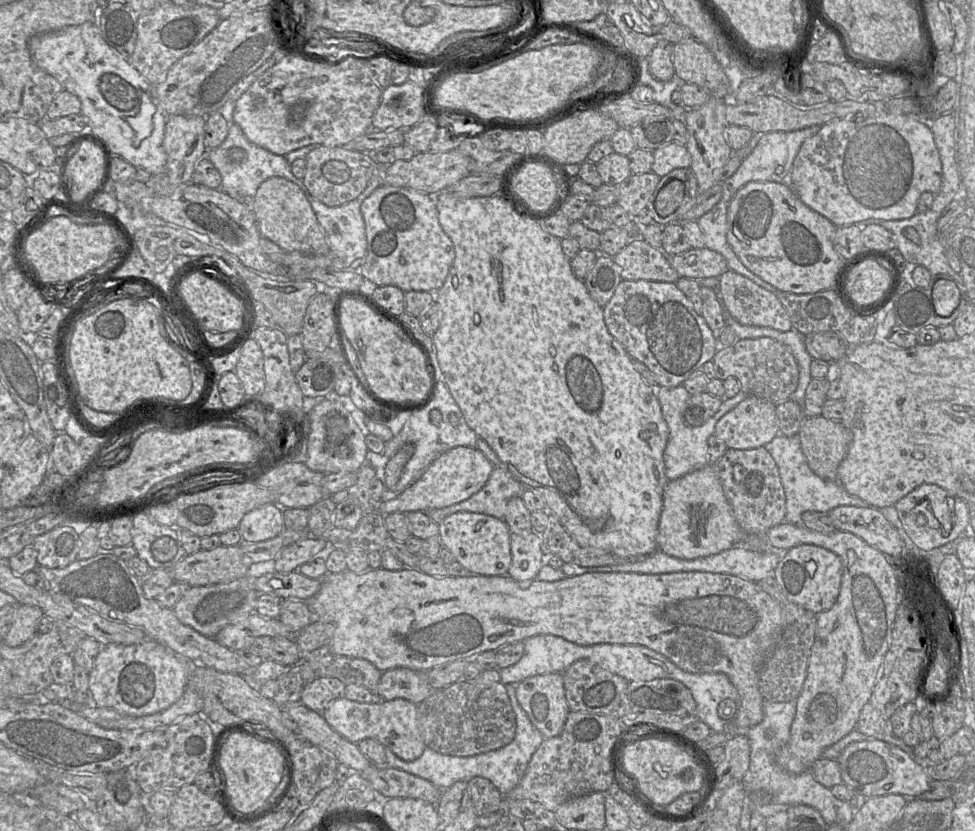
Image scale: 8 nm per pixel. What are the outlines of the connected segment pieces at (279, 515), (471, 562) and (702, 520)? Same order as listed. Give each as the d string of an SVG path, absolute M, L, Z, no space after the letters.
M267 503L248 512L238 526L241 543L266 541L281 533L284 529L283 509L276 503Z
M457 512L445 517L439 524L439 538L463 565L474 575L507 575L512 562L510 530L503 519L475 512Z
M710 463L667 482L658 524L658 550L675 558L693 560L742 545L743 538L743 532L725 497L715 464Z

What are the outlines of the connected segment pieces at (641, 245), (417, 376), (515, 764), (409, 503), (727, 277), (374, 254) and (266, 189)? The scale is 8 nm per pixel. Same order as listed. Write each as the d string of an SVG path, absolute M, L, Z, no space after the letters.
M642 237L632 240L615 256L623 280L648 280L676 283L681 278L672 267L669 257L651 246Z
M355 299L341 303L341 323L356 352L361 372L379 397L396 405L413 404L424 397L429 387L424 357L395 324Z
M506 684L513 711L516 715L516 732L514 739L507 745L485 753L473 756L450 756L425 748L422 755L413 761L403 761L389 748L385 747L386 765L399 769L428 780L440 789L447 789L458 781L469 781L473 777L480 776L490 780L502 795L510 792L522 779L532 755L544 740L541 732L532 724L526 712L520 706L516 697L516 685Z
M468 446L454 447L434 459L422 475L400 494L388 494L386 490L386 498L377 505L377 511L382 515L387 515L393 512L428 511L451 506L470 498L473 494L481 490L488 481L493 468L493 464L478 448Z
M728 269L719 277L718 295L726 313L740 324L768 327L782 332L793 329L786 309L774 293L733 270Z
M381 185L361 204L367 250L361 275L377 286L393 285L403 292L435 293L444 284L455 258L455 249L443 231L435 195L405 187Z
M270 177L263 181L251 203L251 209L262 237L281 249L303 254L329 254L325 232L302 190L284 177Z

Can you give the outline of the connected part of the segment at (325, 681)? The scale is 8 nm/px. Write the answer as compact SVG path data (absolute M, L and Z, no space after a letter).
M317 678L302 690L300 702L309 709L322 713L329 703L345 697L345 687L346 684L337 678Z

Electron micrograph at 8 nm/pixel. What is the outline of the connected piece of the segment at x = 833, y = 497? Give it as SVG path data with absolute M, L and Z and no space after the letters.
M798 434L791 437L777 435L764 447L774 459L784 487L786 497L785 522L803 525L802 514L806 511L828 513L838 506L870 507L866 501L850 495L838 481L824 480L810 469L802 451Z

